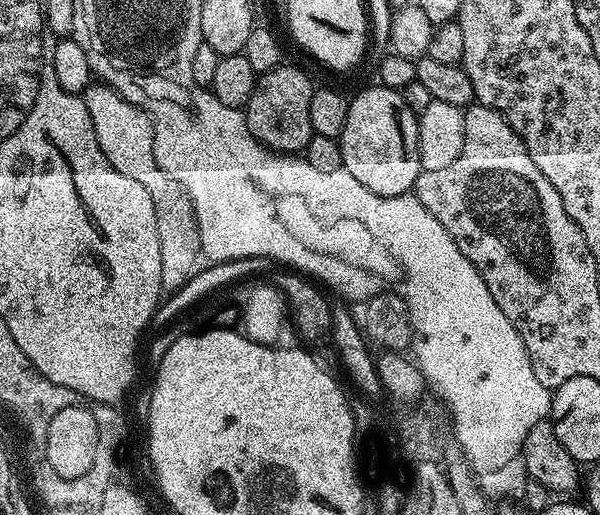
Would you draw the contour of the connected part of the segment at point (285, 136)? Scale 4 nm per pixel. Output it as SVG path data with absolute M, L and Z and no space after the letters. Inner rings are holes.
M281 63L276 69L258 74L255 90L245 106L247 126L257 140L272 153L299 155L313 136L309 121L309 99L313 84L295 65Z

